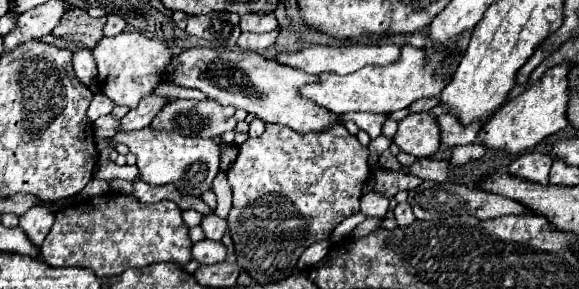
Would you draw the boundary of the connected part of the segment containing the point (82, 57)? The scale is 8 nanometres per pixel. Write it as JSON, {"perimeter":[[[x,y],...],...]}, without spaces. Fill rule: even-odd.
{"perimeter":[[[78,50],[72,54],[72,68],[74,68],[74,76],[88,86],[92,92],[96,92],[96,62],[92,58],[92,52],[88,50]]]}

